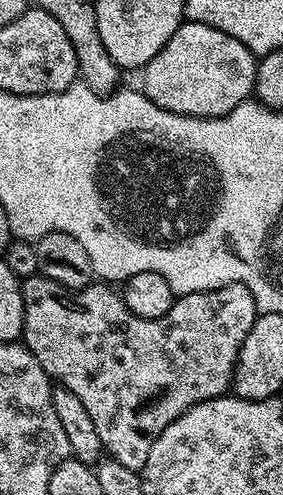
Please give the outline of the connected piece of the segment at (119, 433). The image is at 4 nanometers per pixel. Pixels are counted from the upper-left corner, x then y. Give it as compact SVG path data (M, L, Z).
M37 273L23 280L21 291L24 302L24 333L22 336L24 346L36 358L38 365L42 365L47 370L49 380L65 387L82 401L83 408L94 421L94 429L97 430L98 437L101 438L103 450L111 458L118 460L122 465L126 465L126 469L137 473L146 465L146 457L150 457L150 449L156 438L162 433L162 429L166 429L166 425L170 425L181 413L189 411L191 407L202 401L219 399L233 386L233 371L236 368L239 349L258 316L256 302L250 293L250 289L246 289L246 285L241 283L231 283L213 291L199 291L198 293L179 296L173 302L171 309L157 319L143 319L134 313L130 313L130 309L126 309L124 304L123 294L115 286L104 281L94 281L89 287L83 287L77 291L67 291L62 285L58 285L44 275Z

